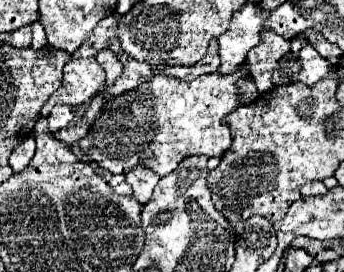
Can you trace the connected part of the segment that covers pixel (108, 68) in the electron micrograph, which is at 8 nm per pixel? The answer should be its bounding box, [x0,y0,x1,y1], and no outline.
[96,50,122,86]

